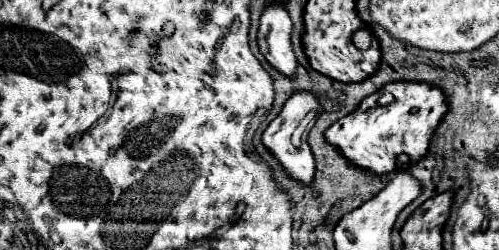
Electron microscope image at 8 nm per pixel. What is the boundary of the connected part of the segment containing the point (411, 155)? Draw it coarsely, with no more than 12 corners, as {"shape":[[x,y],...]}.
{"shape":[[395,81],[327,139],[375,175],[419,161],[447,95]]}

